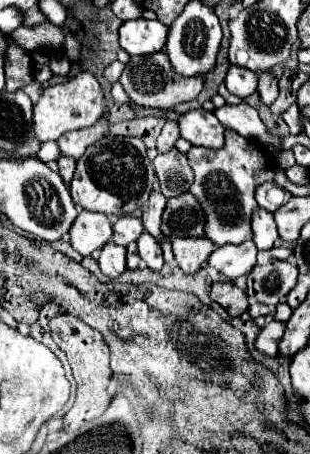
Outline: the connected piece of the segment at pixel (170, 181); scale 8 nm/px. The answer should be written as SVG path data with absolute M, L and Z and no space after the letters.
M175 147L155 157L155 173L159 177L161 193L165 197L177 197L189 191L193 183L193 171L187 165L187 157Z

